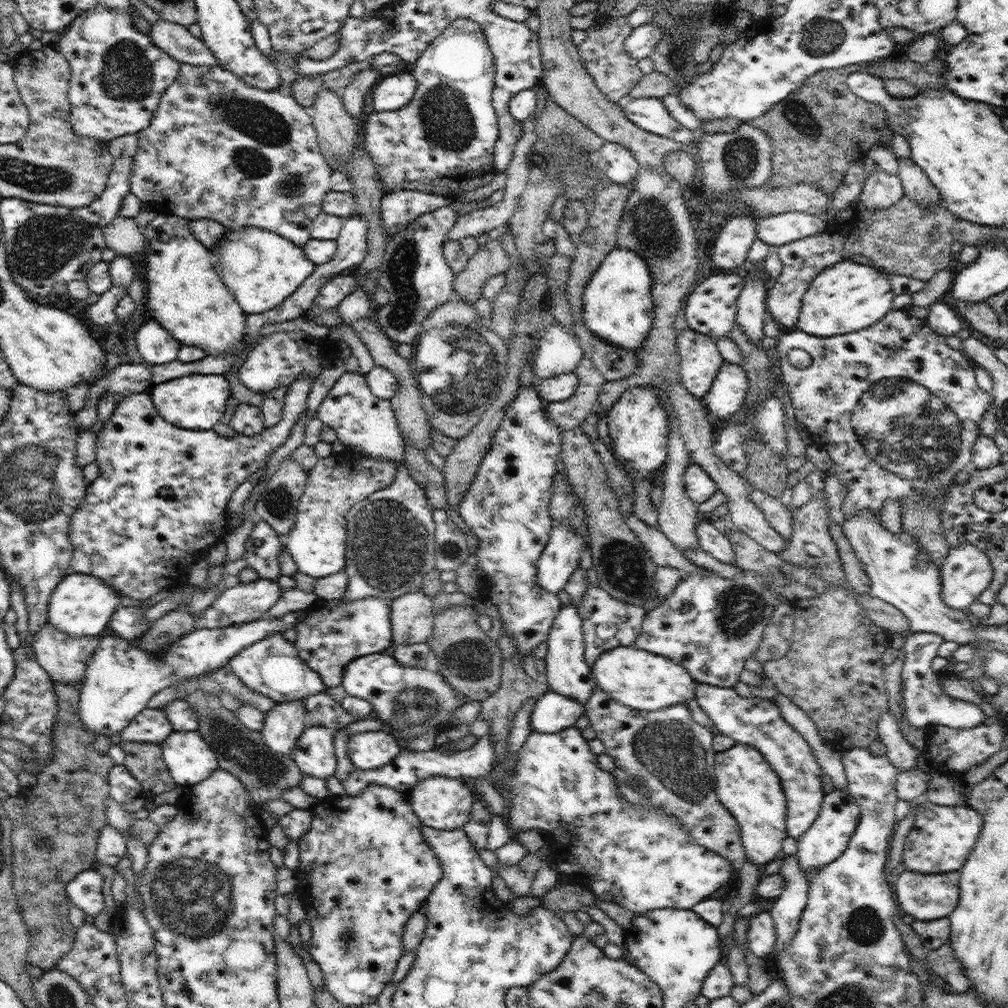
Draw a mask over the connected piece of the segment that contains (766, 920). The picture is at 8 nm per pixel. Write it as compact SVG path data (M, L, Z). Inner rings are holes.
M768 910L749 918L747 946L756 956L765 957L772 954L776 939L776 928Z

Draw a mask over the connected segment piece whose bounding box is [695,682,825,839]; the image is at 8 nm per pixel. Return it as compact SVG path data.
M700 682L696 685L695 699L708 718L714 722L714 731L733 738L736 743L753 746L764 755L766 762L780 777L786 794L787 833L792 838L799 839L820 815L825 794L820 786L823 768L817 761L811 744L786 722L773 700L740 697L733 687Z

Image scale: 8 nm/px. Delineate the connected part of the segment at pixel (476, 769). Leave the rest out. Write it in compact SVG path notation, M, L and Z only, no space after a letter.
M490 732L479 737L472 748L462 751L444 752L437 748L432 748L430 751L413 751L402 747L398 756L392 762L380 768L362 770L355 766L354 770L344 781L339 781L340 789L346 795L356 796L364 793L368 785L378 783L378 785L394 788L394 790L400 792L400 795L406 801L409 801L410 793L412 793L412 788L416 786L416 783L424 781L431 776L447 776L448 778L466 776L476 779L488 776L495 765L496 755L495 740L491 737Z

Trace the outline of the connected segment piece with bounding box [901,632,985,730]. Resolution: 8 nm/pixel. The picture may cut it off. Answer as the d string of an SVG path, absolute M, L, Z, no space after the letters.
M911 632L903 646L905 661L902 667L902 708L906 721L914 728L931 729L936 726L950 729L973 729L984 722L980 706L948 696L938 684L938 675L932 670L933 658L945 640L931 632Z

